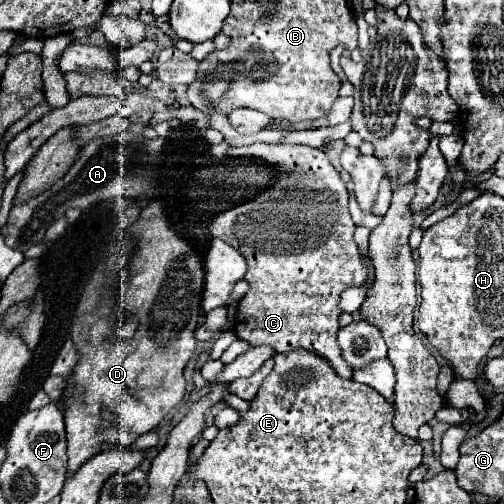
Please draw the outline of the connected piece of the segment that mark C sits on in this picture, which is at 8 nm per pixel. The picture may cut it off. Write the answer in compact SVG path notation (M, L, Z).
M251 144L229 148L227 154L263 160L279 172L279 176L271 180L271 186L267 186L263 194L217 214L209 226L211 234L239 250L249 266L245 280L249 282L251 290L239 302L239 312L235 320L237 336L247 340L251 346L271 344L275 352L291 352L299 348L313 350L315 354L321 354L321 358L325 358L329 366L333 366L339 378L353 378L353 372L349 372L349 366L337 346L341 314L339 294L347 286L361 284L367 276L367 268L363 266L359 248L353 240L355 224L347 210L349 196L345 182L341 180L339 172L331 166L321 148L289 144Z

